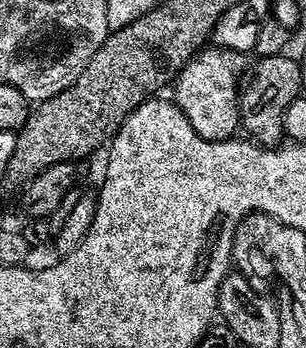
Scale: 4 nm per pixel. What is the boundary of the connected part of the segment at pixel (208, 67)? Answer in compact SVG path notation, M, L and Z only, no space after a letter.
M209 46L196 53L178 73L172 89L172 99L182 114L201 133L232 131L240 125L238 79L247 72L247 54L222 46Z

